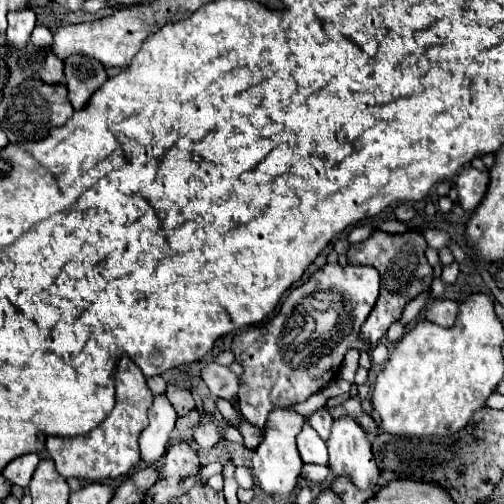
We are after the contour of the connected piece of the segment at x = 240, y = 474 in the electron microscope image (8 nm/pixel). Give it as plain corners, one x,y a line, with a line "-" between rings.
238,466
236,472
234,472
234,478
236,478
236,482
238,482
240,488
252,488
254,486
252,474
250,474
250,470
246,466

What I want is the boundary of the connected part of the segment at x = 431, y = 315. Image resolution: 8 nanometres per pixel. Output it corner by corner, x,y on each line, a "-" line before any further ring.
438,298
426,308
426,320
444,328
452,328
456,324
458,310
460,310
458,302
448,300
448,298

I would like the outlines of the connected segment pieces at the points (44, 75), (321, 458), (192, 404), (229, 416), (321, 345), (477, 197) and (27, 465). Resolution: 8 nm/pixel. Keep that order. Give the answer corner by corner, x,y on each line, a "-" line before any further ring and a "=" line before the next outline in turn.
48,54
46,66
40,70
40,78
48,84
64,84
64,62
54,54
=
308,422
302,426
300,434
296,436
296,442
304,464
328,464
326,442
316,434
312,426
308,426
=
174,384
166,386
166,396
174,404
178,416
186,416
190,410
196,408
196,400
192,398
192,392
188,388
180,388
=
219,399
216,404
217,409
222,414
222,416
230,422
231,425
236,425
239,423
239,418
237,416
236,410
233,405
224,399
=
326,264
306,284
290,290
290,294
284,298
280,306
280,312
272,320
268,320
262,326
254,326
236,334
232,342
232,352
236,356
236,362
242,364
244,368
244,374
240,378
238,402
240,402
242,416
252,426
264,432
266,418
272,410
292,406
296,402
304,402
312,394
326,388
340,372
342,360
350,348
368,352
370,344
362,342
358,338
358,332
378,300
378,288
380,288
380,274
372,266
=
476,168
462,170
456,178
458,204
464,210
472,212
480,204
484,192
486,192
486,186
488,186
488,174
486,172
478,172
=
24,454
24,456
12,460
4,468
2,474
12,484
18,484
20,488
26,488
28,482
30,482
30,478
32,478
32,474
34,474
34,470
36,470
36,466
38,466
38,462
40,462
38,454

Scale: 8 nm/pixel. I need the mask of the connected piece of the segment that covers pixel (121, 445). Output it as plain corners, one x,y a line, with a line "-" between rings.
128,356
120,358
114,378
116,378
116,406
100,426
96,426
92,432
84,436
74,436
74,438
46,436
46,450
56,462
56,470
64,478
74,476
84,482
100,482
100,480
124,476
140,464
138,438
144,426
148,426
146,412
152,404
152,392
146,386
144,374

